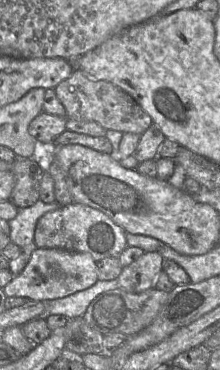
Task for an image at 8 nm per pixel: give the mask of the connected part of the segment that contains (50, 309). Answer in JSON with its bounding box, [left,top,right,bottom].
[41,279,119,319]

